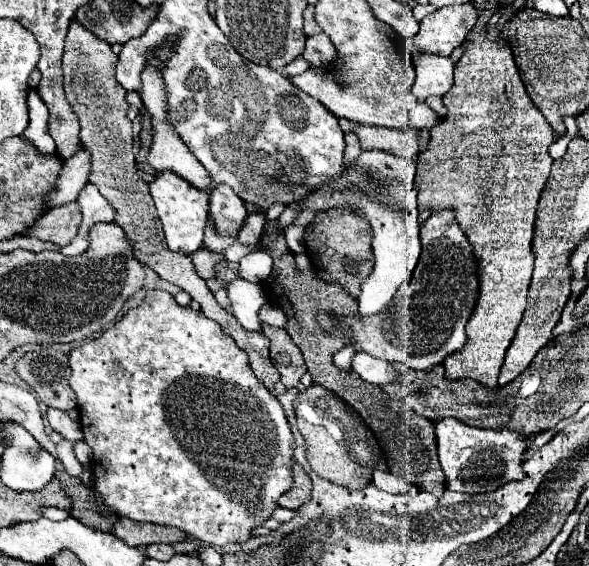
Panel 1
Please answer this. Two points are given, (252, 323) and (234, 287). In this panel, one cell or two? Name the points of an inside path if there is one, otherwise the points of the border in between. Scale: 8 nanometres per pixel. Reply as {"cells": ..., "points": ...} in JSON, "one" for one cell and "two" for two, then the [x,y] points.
{"cells":"one","points":[[248,305]]}

